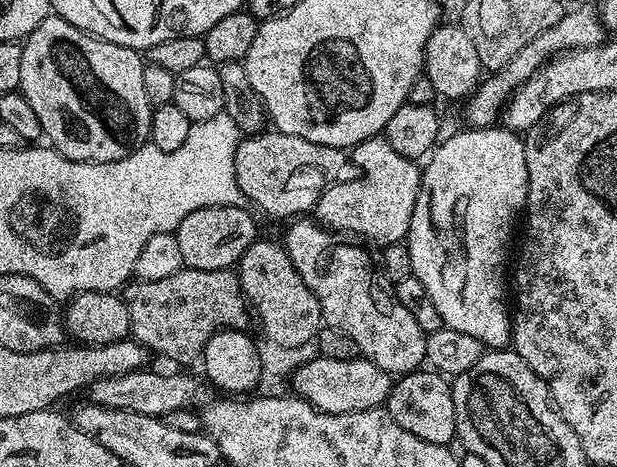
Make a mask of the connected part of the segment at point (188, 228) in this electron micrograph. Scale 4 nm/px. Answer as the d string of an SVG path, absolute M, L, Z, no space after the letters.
M211 205L190 211L190 215L182 219L175 231L184 265L198 271L232 269L246 247L250 247L258 237L256 221L246 210L247 208L239 205Z

